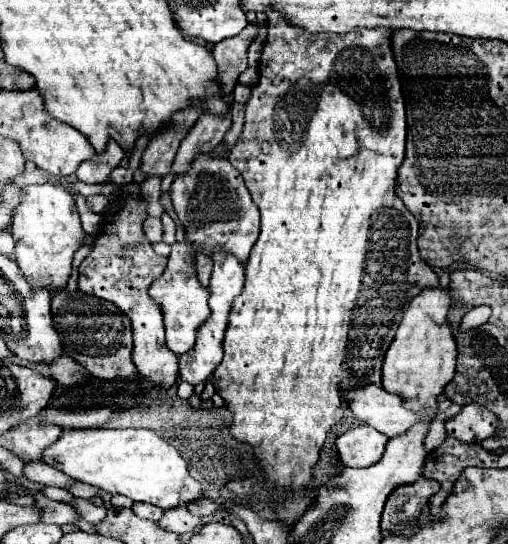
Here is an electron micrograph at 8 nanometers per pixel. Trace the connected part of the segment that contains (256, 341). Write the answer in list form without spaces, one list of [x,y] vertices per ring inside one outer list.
[[[269,16],[267,40],[263,44],[263,54],[259,60],[259,84],[253,88],[251,98],[247,102],[243,132],[229,154],[229,162],[241,172],[245,186],[253,196],[253,202],[259,206],[261,234],[245,264],[243,292],[241,296],[235,298],[231,306],[229,326],[223,340],[225,356],[223,362],[217,366],[217,370],[213,372],[213,384],[217,388],[217,394],[225,400],[225,406],[233,412],[231,436],[237,438],[239,442],[247,442],[253,446],[253,456],[257,456],[265,472],[263,474],[265,484],[281,486],[293,492],[293,496],[285,498],[283,504],[275,506],[275,510],[279,510],[279,520],[289,528],[297,522],[297,518],[301,518],[301,514],[307,510],[307,506],[313,500],[313,492],[309,488],[313,480],[313,466],[319,460],[319,452],[323,448],[323,442],[331,426],[335,426],[341,420],[347,408],[343,392],[355,388],[357,384],[367,386],[367,384],[381,382],[383,354],[387,352],[395,336],[395,330],[403,318],[405,308],[417,294],[421,294],[423,288],[439,286],[437,274],[419,258],[419,250],[417,250],[419,222],[395,194],[397,168],[401,166],[405,156],[407,124],[405,124],[405,102],[401,94],[399,70],[391,52],[391,34],[393,30],[389,28],[355,30],[349,34],[307,34],[301,28],[287,28],[287,22],[279,16]]]

